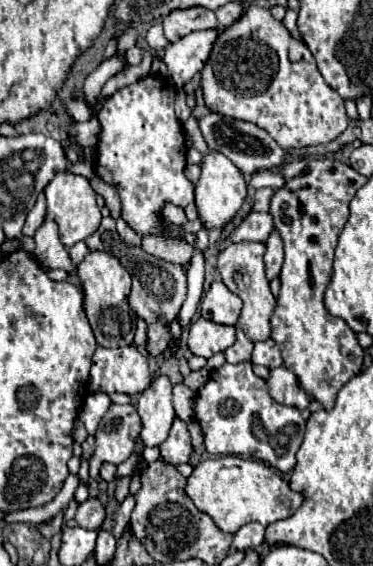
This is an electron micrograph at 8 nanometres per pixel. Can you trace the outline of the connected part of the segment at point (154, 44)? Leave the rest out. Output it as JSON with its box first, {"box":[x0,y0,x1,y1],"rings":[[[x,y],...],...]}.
{"box":[147,22,169,52],"rings":[[[155,22],[155,24],[149,28],[149,32],[147,32],[147,42],[149,42],[149,46],[151,46],[153,50],[157,50],[157,52],[169,46],[169,40],[167,40],[165,34],[163,34],[161,22]]]}

